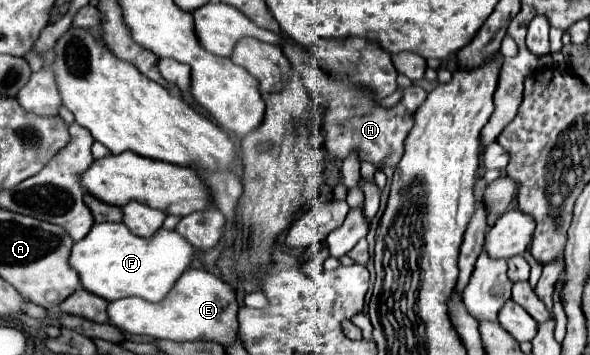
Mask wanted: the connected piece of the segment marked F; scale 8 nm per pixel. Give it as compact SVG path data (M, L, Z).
M122 222L94 224L80 242L74 242L70 254L70 266L78 272L82 288L108 302L128 296L160 302L188 268L190 260L192 248L176 232L160 228L152 238L138 238Z

